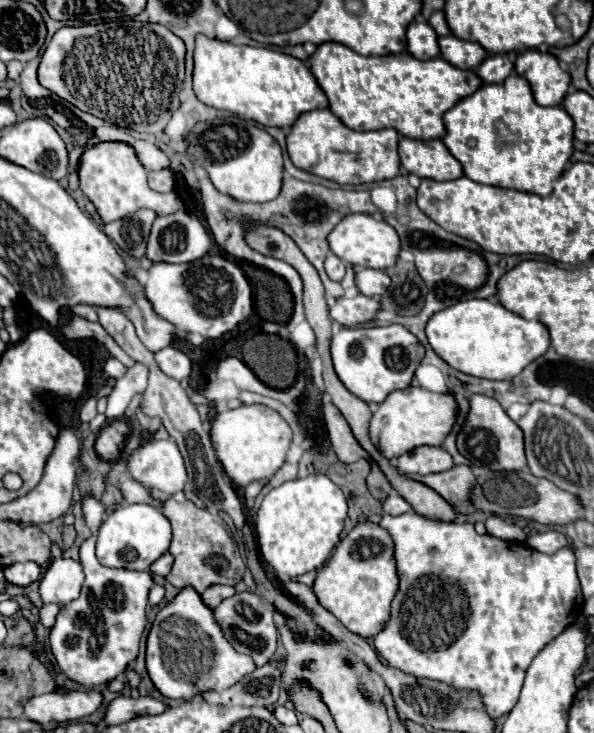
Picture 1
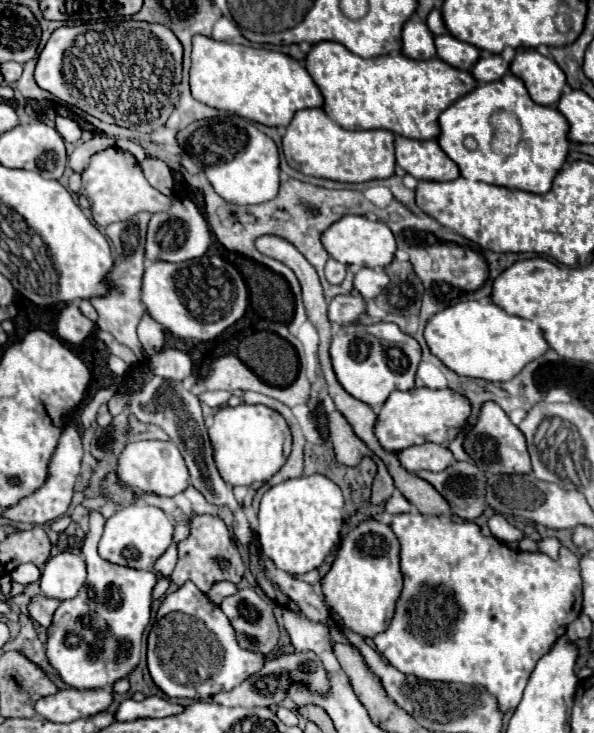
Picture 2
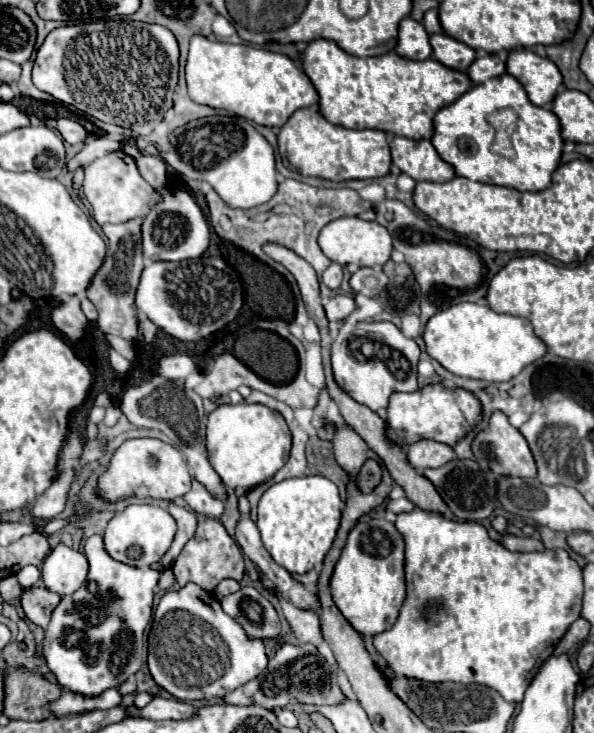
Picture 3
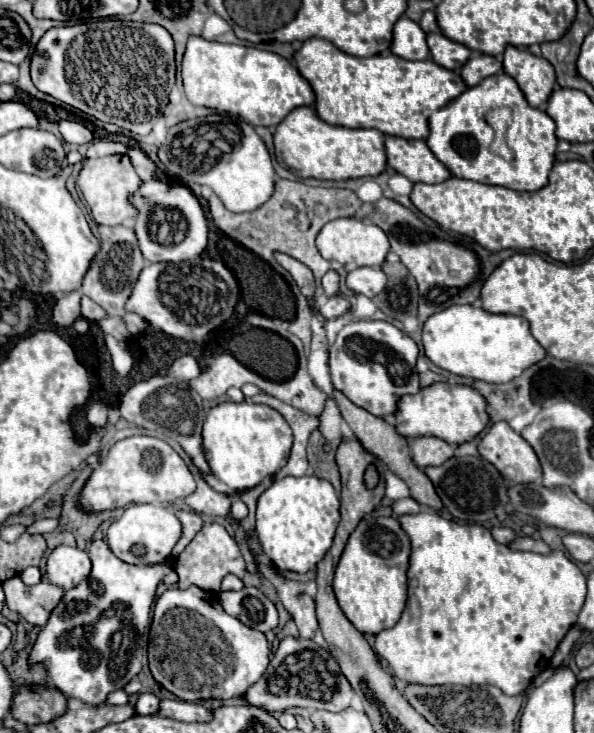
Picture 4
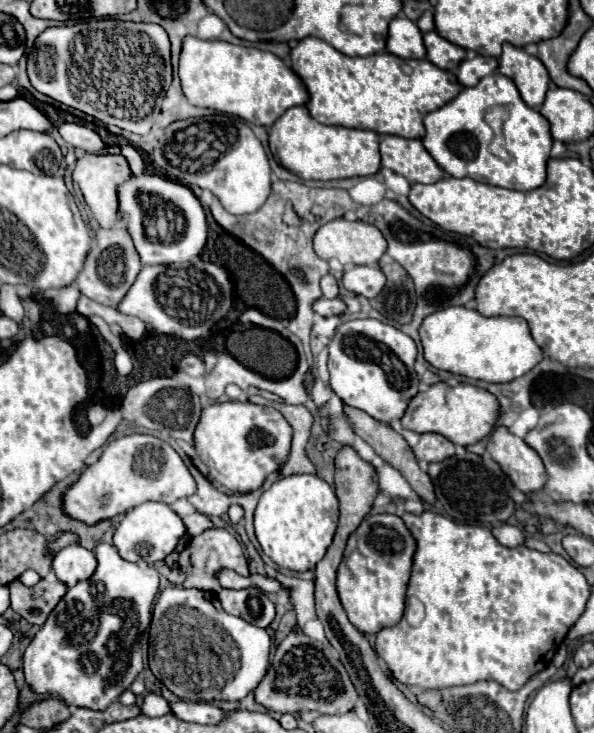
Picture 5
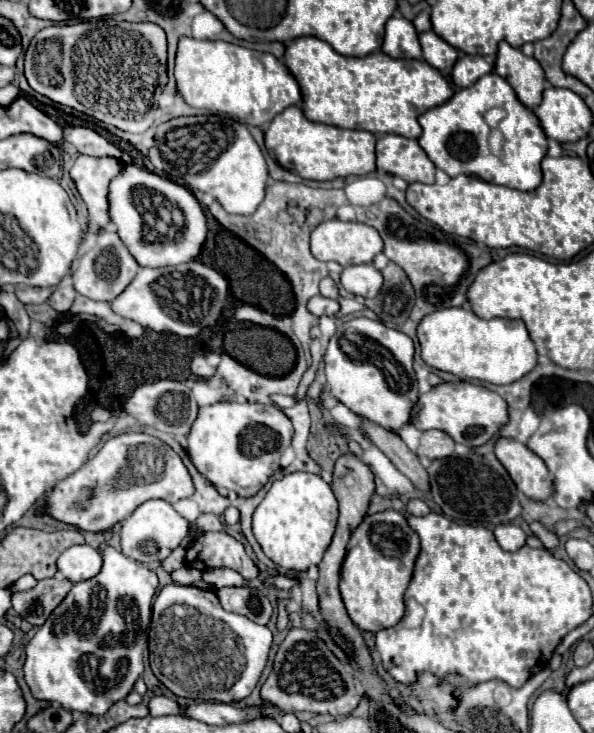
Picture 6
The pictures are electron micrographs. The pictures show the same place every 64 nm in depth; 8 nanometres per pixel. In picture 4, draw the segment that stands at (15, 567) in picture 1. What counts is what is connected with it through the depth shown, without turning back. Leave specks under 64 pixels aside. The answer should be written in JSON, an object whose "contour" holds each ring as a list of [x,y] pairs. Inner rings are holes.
{"contour":[[[30,566],[30,568],[26,568],[26,570],[20,574],[20,580],[22,580],[24,584],[28,584],[28,586],[34,586],[34,584],[38,584],[38,582],[42,580],[42,574],[40,574],[38,568]]]}

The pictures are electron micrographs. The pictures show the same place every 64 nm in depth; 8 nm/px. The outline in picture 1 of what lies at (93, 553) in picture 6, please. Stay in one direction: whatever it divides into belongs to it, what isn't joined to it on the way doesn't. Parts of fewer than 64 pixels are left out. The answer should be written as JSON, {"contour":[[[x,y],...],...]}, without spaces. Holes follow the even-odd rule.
{"contour":[[[60,556],[48,566],[40,582],[40,598],[44,604],[68,604],[80,594],[82,582],[84,572],[80,562]]]}

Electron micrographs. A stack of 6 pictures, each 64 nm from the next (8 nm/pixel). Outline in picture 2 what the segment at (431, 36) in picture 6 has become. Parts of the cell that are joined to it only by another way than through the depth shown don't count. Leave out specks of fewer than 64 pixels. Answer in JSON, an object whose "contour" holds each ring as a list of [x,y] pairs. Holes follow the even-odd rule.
{"contour":[[[442,34],[434,38],[436,42],[436,50],[438,50],[438,58],[442,58],[444,62],[452,64],[454,68],[460,70],[472,70],[472,64],[476,64],[476,60],[480,58],[480,50],[468,42],[462,42],[450,34]]]}

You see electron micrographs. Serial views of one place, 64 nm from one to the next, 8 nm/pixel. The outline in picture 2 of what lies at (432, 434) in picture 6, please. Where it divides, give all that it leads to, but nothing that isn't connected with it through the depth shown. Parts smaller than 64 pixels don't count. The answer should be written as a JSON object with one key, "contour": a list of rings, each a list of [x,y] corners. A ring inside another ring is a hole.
{"contour":[[[432,442],[402,450],[398,454],[398,460],[412,474],[420,470],[442,472],[444,468],[448,468],[448,464],[454,464],[454,456],[444,444],[432,444]]]}

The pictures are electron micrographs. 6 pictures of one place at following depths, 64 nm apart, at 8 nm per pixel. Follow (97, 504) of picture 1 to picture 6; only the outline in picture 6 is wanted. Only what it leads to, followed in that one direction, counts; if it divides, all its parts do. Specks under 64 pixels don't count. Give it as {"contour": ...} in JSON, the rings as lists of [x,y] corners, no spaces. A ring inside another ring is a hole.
{"contour":[[[104,546],[102,570],[94,578],[74,584],[26,646],[24,678],[32,696],[96,716],[108,712],[116,700],[124,700],[144,670],[142,652],[148,642],[156,588],[154,570]]]}

